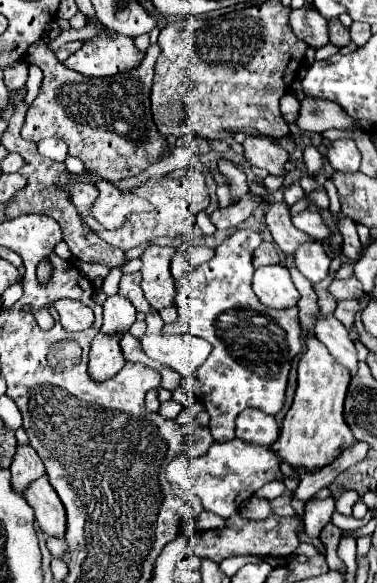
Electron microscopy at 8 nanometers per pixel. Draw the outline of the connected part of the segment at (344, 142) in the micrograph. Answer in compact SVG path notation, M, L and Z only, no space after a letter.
M339 138L327 146L327 162L337 172L357 172L361 164L361 154L353 140Z

